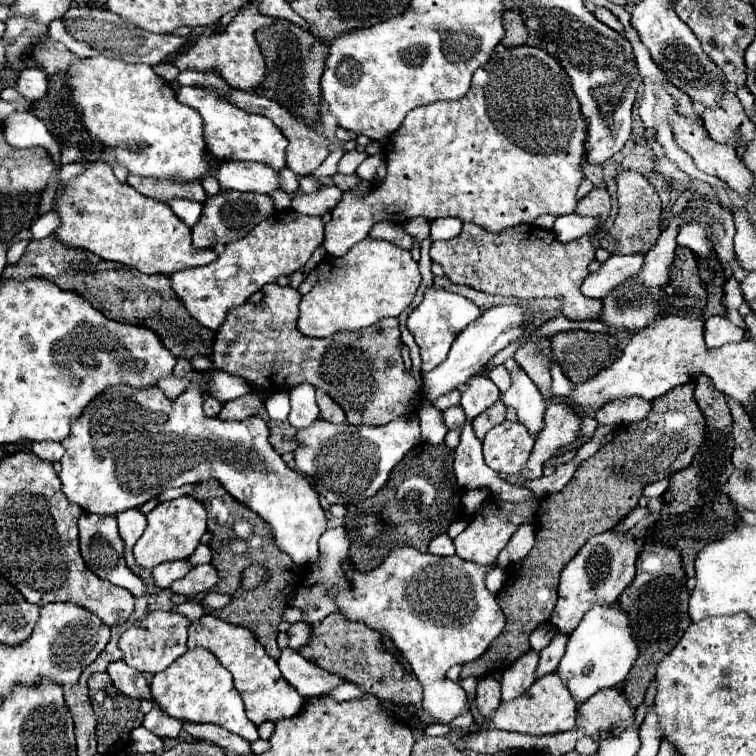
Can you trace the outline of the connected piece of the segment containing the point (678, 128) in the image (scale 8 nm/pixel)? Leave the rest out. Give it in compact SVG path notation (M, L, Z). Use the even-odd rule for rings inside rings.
M674 109L670 115L668 115L668 123L672 127L672 133L674 133L674 141L680 149L684 149L696 163L696 167L708 175L714 175L722 181L726 181L732 189L736 189L738 193L748 193L750 189L754 189L754 179L752 179L752 173L744 167L742 159L738 157L736 149L732 145L726 145L726 143L718 143L710 137L710 133L704 129L702 121L700 119L694 119L694 117L686 117L682 115L678 109Z

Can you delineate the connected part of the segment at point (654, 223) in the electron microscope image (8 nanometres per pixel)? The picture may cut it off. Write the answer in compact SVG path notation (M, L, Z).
M624 171L616 177L618 183L618 203L620 213L614 221L614 225L608 229L608 233L600 239L600 247L606 249L612 255L634 255L634 253L646 253L654 247L654 243L660 237L660 197L656 189L636 171Z

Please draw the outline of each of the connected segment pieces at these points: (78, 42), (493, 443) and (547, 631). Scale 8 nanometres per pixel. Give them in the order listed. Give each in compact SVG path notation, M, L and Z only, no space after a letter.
M80 5L70 7L60 19L50 23L48 35L52 35L52 39L64 43L78 57L104 55L104 57L122 59L126 63L146 63L146 65L158 65L158 63L166 61L168 57L176 55L182 49L182 45L186 43L182 37L156 35L150 31L138 29L138 27L130 25L128 21L122 21L118 15L110 13L108 9L80 7Z
M504 421L486 433L484 461L504 477L518 475L530 457L530 447L534 447L534 439L526 433L526 427L522 423Z
M544 623L530 635L530 647L534 651L542 651L552 641L552 637L554 637L554 629L550 627L550 623Z

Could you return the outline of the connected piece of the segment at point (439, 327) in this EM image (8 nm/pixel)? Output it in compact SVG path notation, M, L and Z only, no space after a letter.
M430 287L424 293L424 301L412 311L412 323L408 323L408 331L414 335L414 339L420 347L422 369L432 371L436 365L440 365L446 359L446 355L454 343L454 337L458 337L458 333L462 333L462 329L466 329L466 325L470 325L470 321L476 321L478 315L480 315L480 309L470 299L466 299L458 293L448 293L444 289Z

